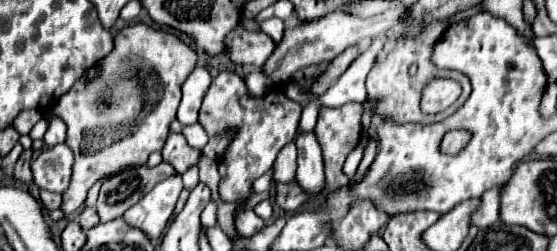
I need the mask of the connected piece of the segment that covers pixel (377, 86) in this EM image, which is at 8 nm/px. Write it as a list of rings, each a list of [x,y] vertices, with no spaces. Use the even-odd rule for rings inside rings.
[[[448,19],[444,21],[430,21],[426,23],[426,27],[422,29],[420,35],[416,37],[402,37],[394,43],[394,47],[386,49],[384,57],[372,67],[372,71],[366,77],[366,91],[368,91],[368,101],[374,101],[374,115],[380,119],[392,119],[396,123],[434,123],[434,121],[442,121],[444,117],[452,115],[460,105],[464,105],[464,101],[468,99],[472,87],[470,87],[470,79],[464,73],[458,71],[450,71],[450,69],[440,69],[432,63],[432,51],[434,45],[440,37],[440,29],[448,27]],[[412,63],[418,63],[418,73],[416,75],[408,75],[408,67]],[[430,77],[452,77],[456,81],[460,81],[462,85],[462,95],[458,97],[458,101],[446,109],[440,115],[424,115],[420,111],[420,93],[422,93],[422,85],[430,79]]]

